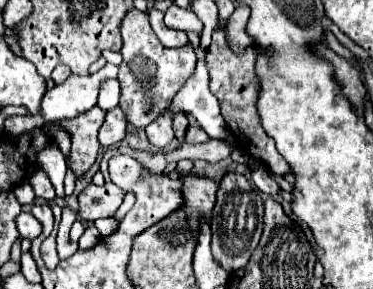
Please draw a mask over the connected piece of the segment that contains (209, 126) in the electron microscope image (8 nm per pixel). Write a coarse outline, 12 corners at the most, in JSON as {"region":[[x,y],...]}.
{"region":[[206,62],[172,100],[170,112],[191,114],[210,138],[228,129],[208,90]]}

